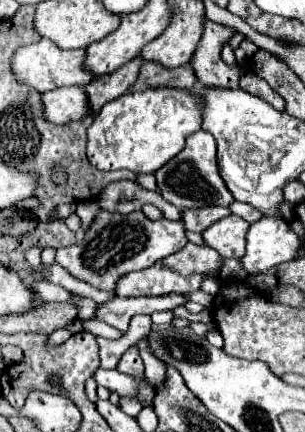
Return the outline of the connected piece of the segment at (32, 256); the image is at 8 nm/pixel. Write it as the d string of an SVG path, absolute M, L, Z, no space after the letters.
M35 246L31 247L31 249L28 249L25 253L26 260L37 272L40 272L42 270L41 252L42 249Z

